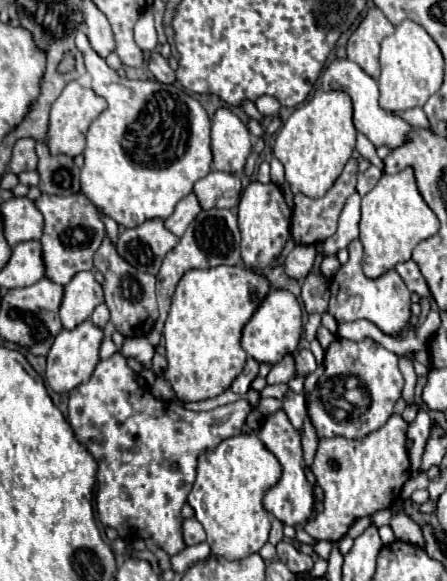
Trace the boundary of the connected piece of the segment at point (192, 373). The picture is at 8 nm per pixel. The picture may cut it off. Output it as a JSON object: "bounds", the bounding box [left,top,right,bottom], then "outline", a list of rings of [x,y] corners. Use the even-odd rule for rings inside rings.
{"bounds":[164,266,270,402],"outline":[[[216,266],[186,272],[172,296],[164,324],[168,380],[182,402],[198,402],[226,392],[246,364],[240,336],[252,314],[270,294],[264,274],[240,266]]]}

